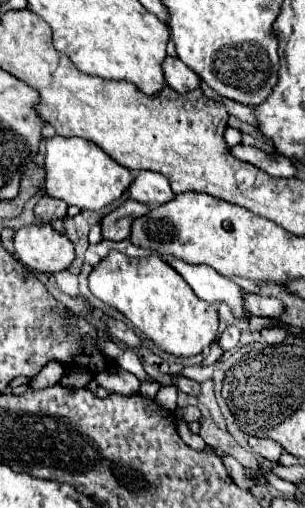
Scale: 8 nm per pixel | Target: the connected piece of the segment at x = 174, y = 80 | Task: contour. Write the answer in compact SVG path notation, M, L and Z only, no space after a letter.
M167 56L161 64L163 68L163 76L165 76L165 82L177 90L179 94L185 94L189 90L195 90L199 88L199 76L189 68L185 66L177 56Z

